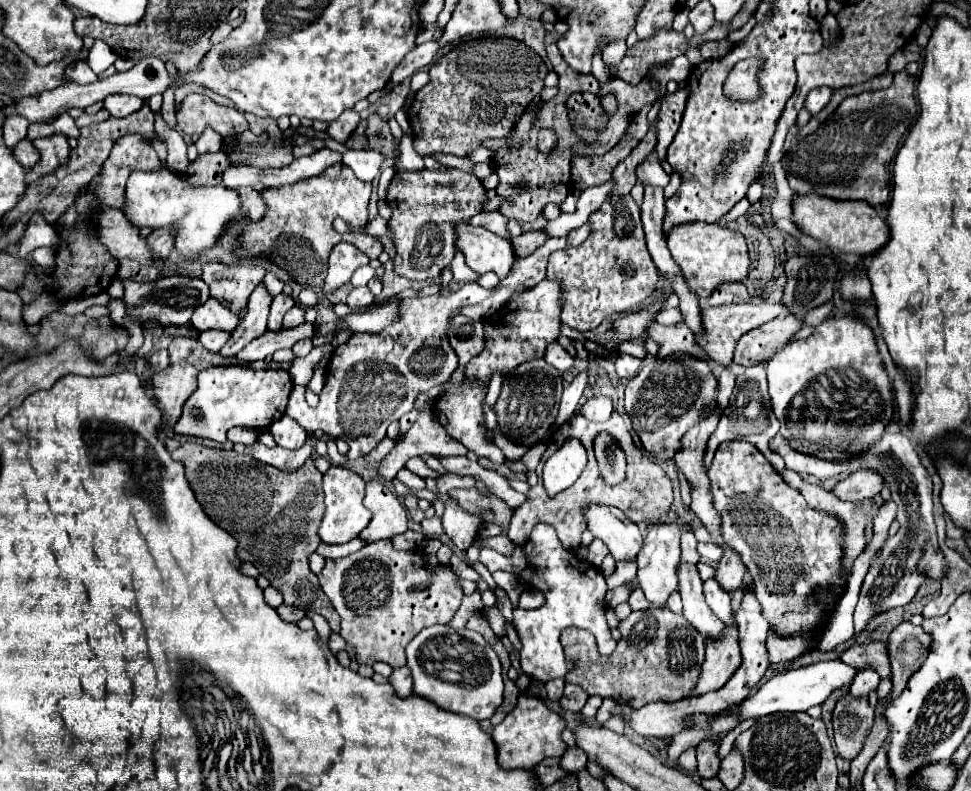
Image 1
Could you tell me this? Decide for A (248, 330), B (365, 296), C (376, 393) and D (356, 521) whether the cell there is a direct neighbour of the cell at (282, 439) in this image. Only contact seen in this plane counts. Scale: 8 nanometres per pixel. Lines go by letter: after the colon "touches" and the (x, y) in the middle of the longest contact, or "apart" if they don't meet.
A: apart
B: apart
C: touches (297, 422)
D: apart

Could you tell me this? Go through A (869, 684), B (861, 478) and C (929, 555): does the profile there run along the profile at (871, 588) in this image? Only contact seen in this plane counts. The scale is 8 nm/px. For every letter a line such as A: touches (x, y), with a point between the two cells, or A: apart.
A: apart
B: touches (871, 471)
C: touches (920, 557)

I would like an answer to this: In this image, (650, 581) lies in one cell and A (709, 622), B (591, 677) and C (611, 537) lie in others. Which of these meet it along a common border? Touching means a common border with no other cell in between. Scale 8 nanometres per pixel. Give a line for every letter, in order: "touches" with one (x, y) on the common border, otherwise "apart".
A: touches (676, 575)
B: touches (658, 606)
C: touches (640, 548)

